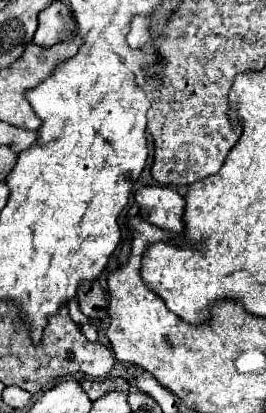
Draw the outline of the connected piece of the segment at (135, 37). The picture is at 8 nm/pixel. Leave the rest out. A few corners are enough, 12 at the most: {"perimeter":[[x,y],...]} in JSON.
{"perimeter":[[135,17],[127,43],[141,49],[149,39],[147,21]]}

